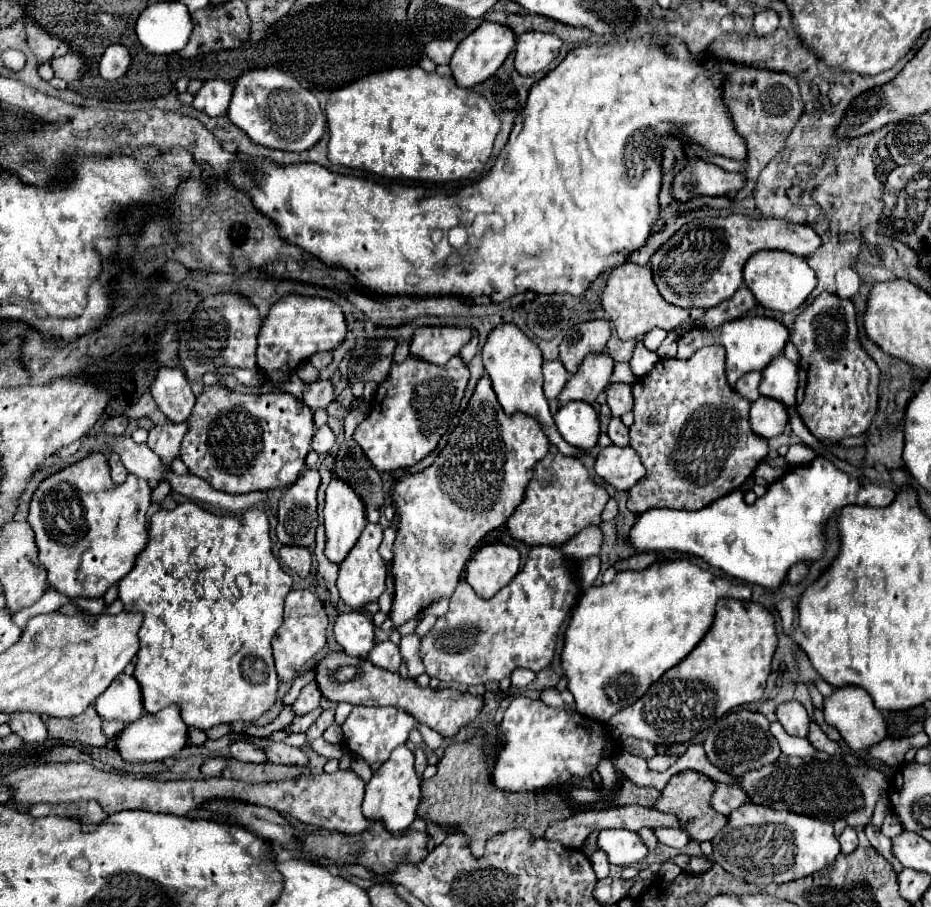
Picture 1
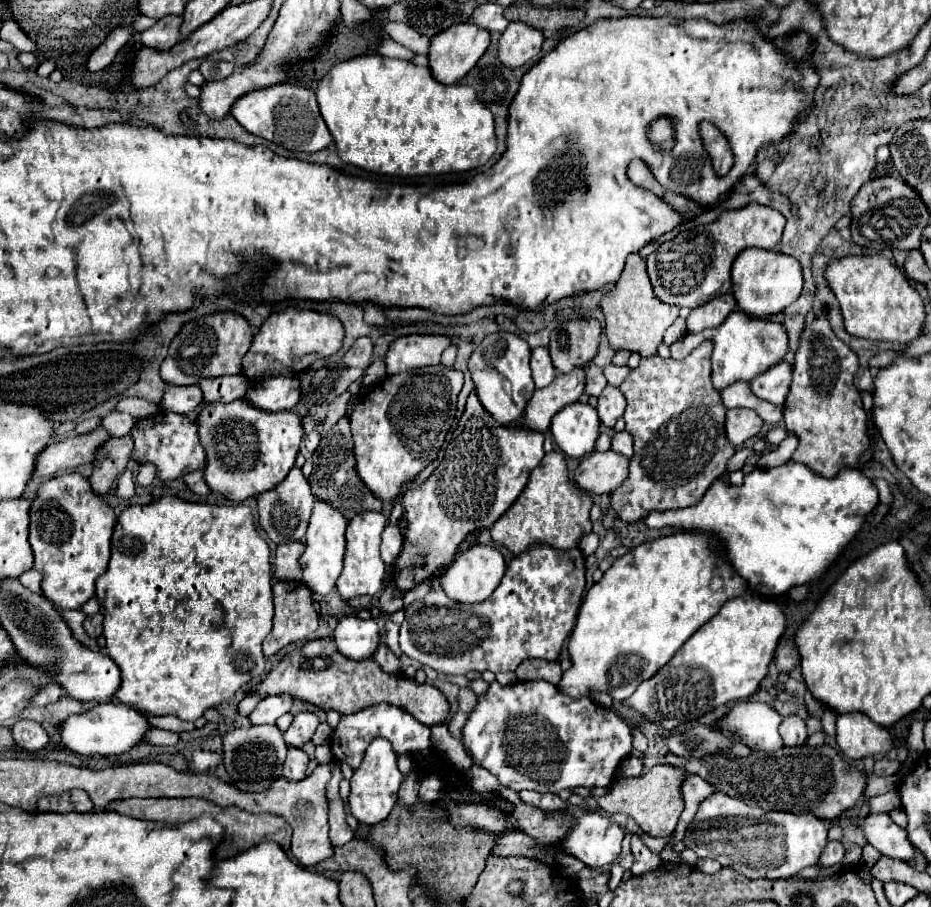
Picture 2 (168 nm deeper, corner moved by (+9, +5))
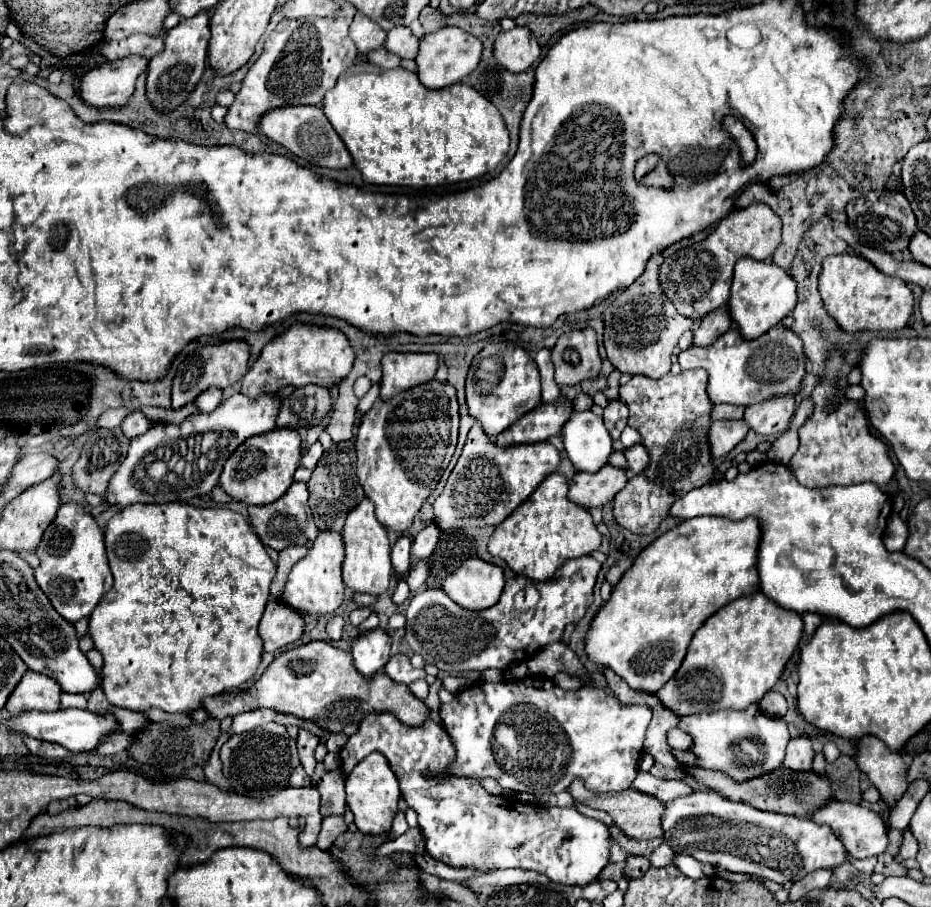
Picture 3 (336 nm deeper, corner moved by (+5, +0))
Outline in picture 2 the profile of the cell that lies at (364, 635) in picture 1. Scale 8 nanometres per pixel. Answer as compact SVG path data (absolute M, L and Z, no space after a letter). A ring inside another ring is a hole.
M343 616L335 628L335 644L341 654L351 660L367 660L379 648L381 632L373 618L361 620L357 616Z

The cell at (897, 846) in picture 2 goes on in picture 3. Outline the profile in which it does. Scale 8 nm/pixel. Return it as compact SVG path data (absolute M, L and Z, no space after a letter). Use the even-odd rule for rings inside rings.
M833 801L827 803L823 809L819 809L813 817L813 821L829 825L833 829L833 833L843 841L845 849L849 855L853 857L869 857L869 855L879 855L885 853L889 847L889 835L887 835L887 823L881 819L879 813L865 809L861 805L853 805L853 803L843 803L843 801Z

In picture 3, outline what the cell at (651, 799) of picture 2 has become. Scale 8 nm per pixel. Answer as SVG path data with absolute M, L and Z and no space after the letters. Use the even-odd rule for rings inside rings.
M579 781L571 783L571 787L569 787L567 791L573 795L575 801L585 803L585 805L589 805L589 807L593 807L593 809L603 809L603 811L607 811L607 813L613 817L615 825L621 827L629 837L633 837L633 839L645 839L645 841L663 839L661 815L663 815L663 811L665 811L665 805L659 803L657 797L647 795L647 793L641 793L641 791L637 791L637 789L625 789L625 791L613 791L613 793L603 793L603 795L599 795L599 793L587 791L587 789L583 787L583 783L579 783Z

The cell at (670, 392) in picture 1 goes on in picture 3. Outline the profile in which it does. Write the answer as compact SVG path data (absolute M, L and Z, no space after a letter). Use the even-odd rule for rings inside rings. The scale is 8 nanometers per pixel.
M693 369L679 375L667 373L661 379L633 375L633 379L619 387L619 399L627 403L631 415L629 425L639 431L643 447L649 453L649 465L643 473L633 475L625 489L613 499L615 521L631 533L653 533L667 517L671 505L685 493L709 485L715 479L709 429L713 403L707 395L707 371Z

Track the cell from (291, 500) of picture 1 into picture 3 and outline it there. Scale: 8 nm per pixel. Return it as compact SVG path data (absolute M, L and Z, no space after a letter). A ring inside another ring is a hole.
M295 481L289 491L277 499L275 503L269 503L269 505L251 505L249 507L249 517L251 517L251 523L253 523L253 529L255 533L259 535L259 539L281 551L285 547L291 547L291 545L311 545L317 537L317 527L311 519L311 511L309 511L309 505L307 505L307 483L301 483L301 481Z

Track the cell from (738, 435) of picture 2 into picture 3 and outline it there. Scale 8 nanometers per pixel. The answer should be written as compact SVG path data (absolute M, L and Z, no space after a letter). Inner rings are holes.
M739 419L739 421L713 421L711 427L711 449L715 449L715 457L727 455L739 441L745 439L749 433L749 423Z

